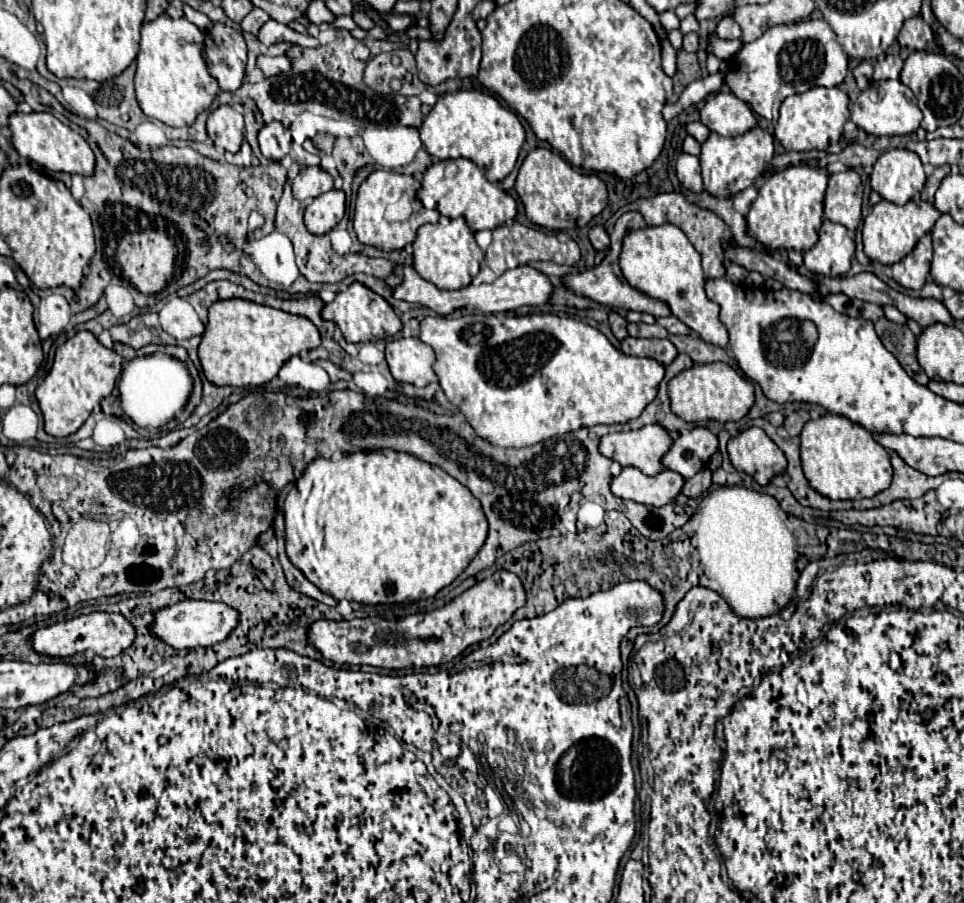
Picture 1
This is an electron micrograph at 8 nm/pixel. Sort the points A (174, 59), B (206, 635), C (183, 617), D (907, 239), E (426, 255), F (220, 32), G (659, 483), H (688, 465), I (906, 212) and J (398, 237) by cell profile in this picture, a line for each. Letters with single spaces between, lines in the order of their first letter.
A
B C
D I
E
F
G
H
J

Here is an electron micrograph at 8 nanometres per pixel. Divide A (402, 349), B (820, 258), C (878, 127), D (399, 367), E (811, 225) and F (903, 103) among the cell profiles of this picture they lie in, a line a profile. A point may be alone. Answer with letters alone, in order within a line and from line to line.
A D
B
C F
E

